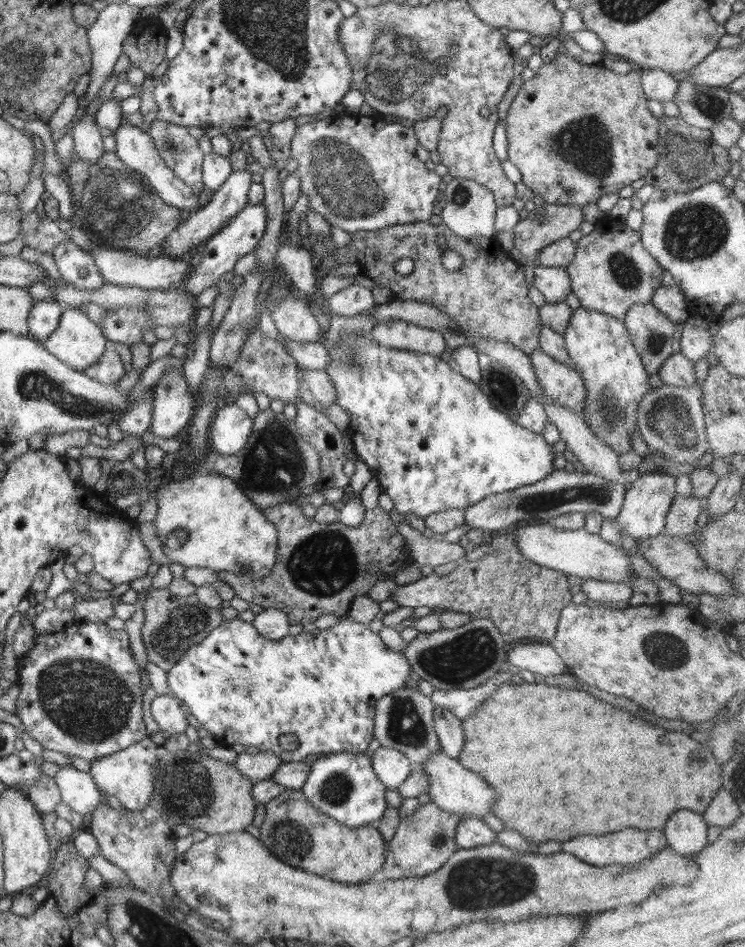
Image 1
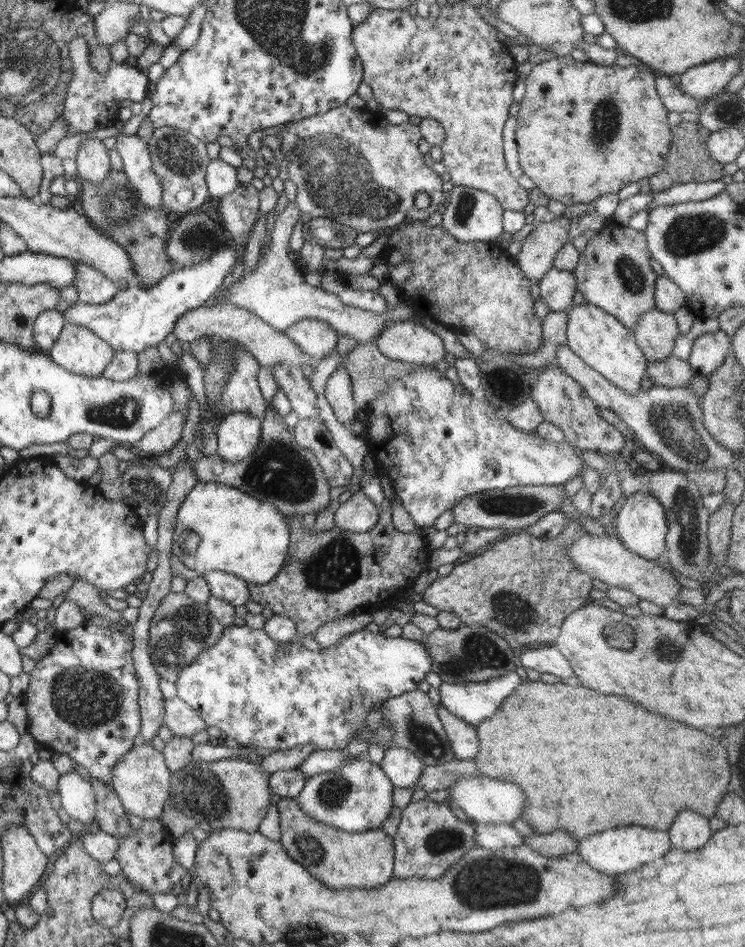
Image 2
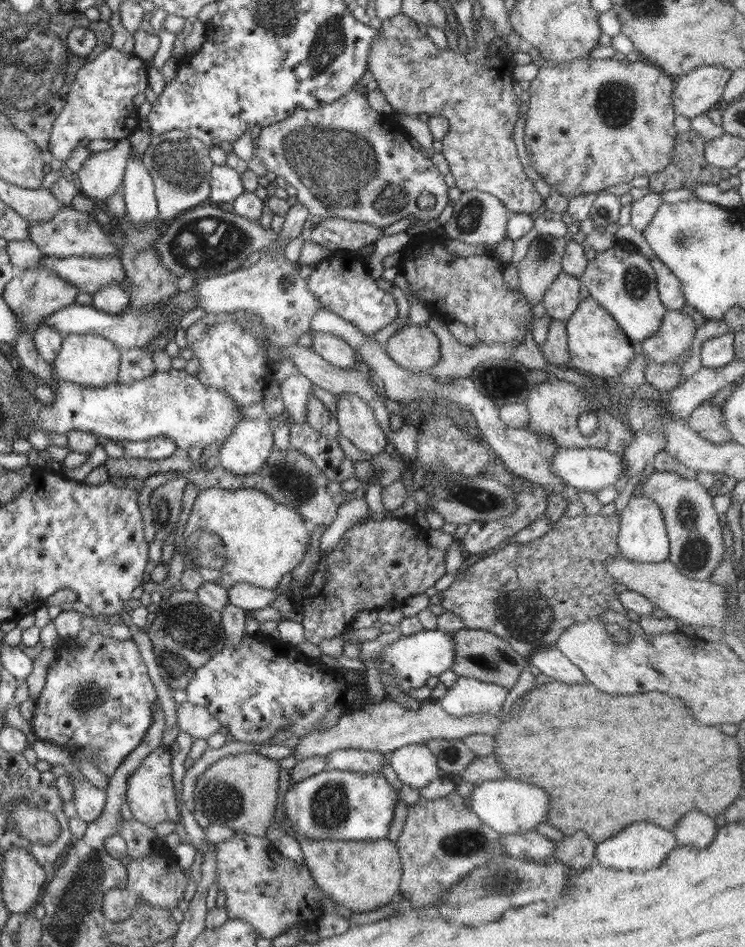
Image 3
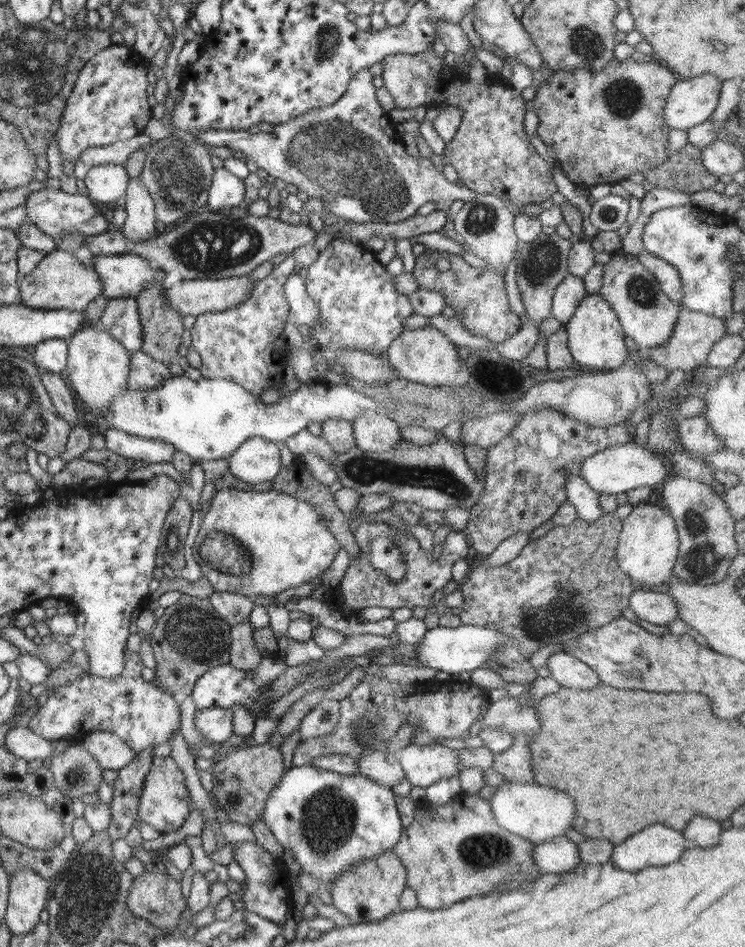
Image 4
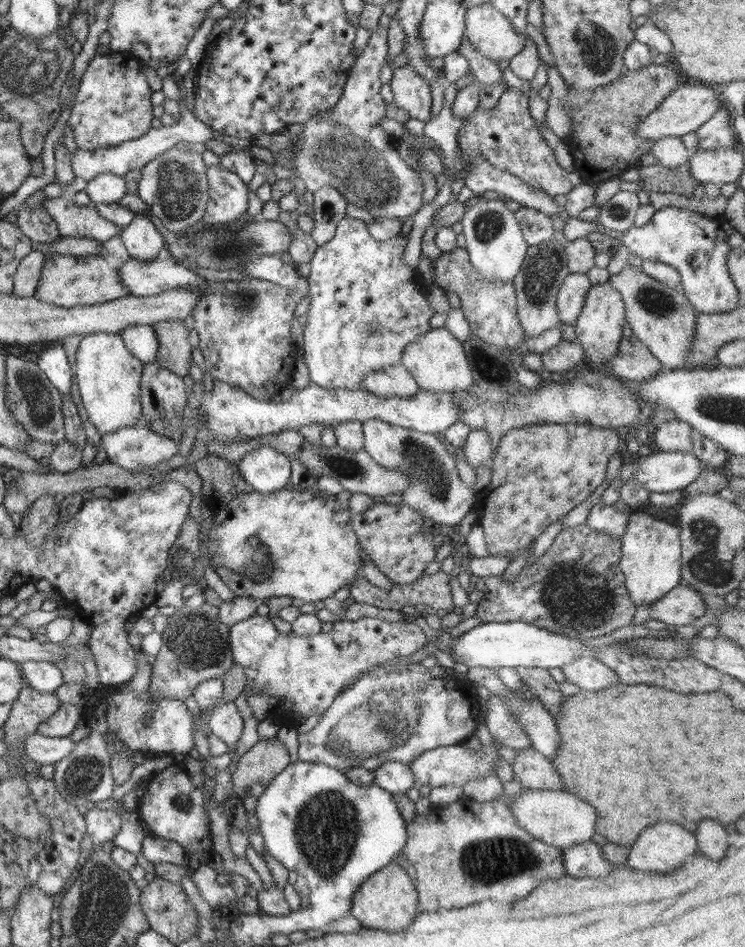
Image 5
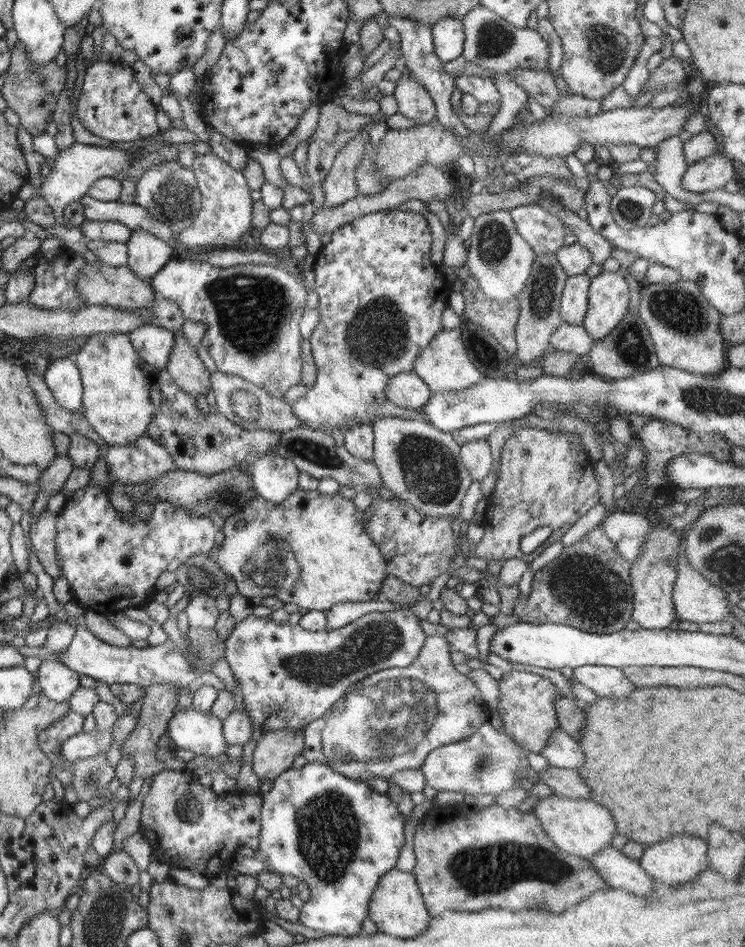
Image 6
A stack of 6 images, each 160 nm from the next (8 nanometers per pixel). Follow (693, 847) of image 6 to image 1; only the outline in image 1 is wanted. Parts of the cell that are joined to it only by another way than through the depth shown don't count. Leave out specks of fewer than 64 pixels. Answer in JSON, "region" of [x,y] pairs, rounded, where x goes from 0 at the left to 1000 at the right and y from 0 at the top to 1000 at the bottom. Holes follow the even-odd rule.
{"region":[[[838,876],[838,879],[821,879],[813,883],[779,883],[770,887],[762,887],[754,891],[754,899],[769,903],[793,914],[843,914],[856,912],[864,908],[872,908],[895,894],[894,885],[887,876]]]}

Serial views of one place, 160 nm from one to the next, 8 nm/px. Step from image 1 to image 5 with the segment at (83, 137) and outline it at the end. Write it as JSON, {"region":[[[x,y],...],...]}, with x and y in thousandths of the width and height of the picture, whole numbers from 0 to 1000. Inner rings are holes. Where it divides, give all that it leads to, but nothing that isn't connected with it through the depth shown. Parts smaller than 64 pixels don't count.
{"region":[[[149,182],[130,184],[117,192],[115,205],[123,215],[158,214],[170,204],[168,188]]]}

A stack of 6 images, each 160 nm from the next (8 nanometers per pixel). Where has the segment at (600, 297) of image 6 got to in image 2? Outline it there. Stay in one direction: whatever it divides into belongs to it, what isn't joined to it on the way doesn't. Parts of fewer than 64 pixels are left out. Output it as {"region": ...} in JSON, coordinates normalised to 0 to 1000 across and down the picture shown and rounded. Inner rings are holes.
{"region":[[[792,320],[769,322],[761,327],[761,333],[761,364],[765,370],[827,409],[846,417],[856,415],[862,411],[859,404],[867,395],[868,381],[850,351],[826,334]]]}

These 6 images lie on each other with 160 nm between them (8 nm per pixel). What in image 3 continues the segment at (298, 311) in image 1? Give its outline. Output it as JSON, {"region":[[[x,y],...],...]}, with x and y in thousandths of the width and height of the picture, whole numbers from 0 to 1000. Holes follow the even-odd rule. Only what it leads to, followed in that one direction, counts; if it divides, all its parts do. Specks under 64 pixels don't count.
{"region":[[[416,347],[415,353],[419,358],[417,367],[434,380],[452,389],[482,390],[478,372],[463,359],[446,352],[424,351],[421,347]]]}

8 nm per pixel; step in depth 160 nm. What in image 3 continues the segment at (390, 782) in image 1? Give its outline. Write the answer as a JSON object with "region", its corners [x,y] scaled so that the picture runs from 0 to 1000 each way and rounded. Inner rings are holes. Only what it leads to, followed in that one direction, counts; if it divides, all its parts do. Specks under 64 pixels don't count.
{"region":[[[570,785],[548,786],[528,792],[522,807],[537,826],[553,832],[569,832],[593,817],[585,799]]]}

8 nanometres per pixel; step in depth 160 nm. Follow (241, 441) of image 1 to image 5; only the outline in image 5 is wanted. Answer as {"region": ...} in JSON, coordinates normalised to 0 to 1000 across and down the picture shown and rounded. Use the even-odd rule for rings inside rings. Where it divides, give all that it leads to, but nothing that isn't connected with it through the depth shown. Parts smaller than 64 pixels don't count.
{"region":[[[360,470],[332,477],[318,491],[325,505],[349,522],[381,516],[391,502],[389,484]]]}

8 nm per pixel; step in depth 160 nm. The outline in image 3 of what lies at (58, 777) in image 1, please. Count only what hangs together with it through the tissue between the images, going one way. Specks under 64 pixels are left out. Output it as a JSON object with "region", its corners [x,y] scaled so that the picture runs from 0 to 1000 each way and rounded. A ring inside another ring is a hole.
{"region":[[[94,817],[94,828],[99,830],[99,839],[95,845],[102,852],[103,862],[117,869],[129,866],[141,852],[144,838],[129,832],[115,823],[106,825]]]}

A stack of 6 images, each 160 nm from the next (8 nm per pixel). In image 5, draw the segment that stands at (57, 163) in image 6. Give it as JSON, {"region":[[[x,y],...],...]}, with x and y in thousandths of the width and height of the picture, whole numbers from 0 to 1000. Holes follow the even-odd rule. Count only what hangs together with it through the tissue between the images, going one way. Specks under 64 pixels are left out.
{"region":[[[246,80],[236,84],[240,93],[240,101],[238,108],[242,113],[242,125],[231,132],[219,132],[213,135],[203,135],[193,144],[180,148],[170,148],[156,154],[144,154],[142,156],[128,156],[126,158],[110,158],[105,156],[97,163],[97,178],[101,186],[115,190],[117,192],[126,188],[130,184],[138,182],[149,182],[154,185],[165,187],[172,181],[189,180],[199,171],[207,169],[231,155],[236,155],[247,150],[279,150],[287,148],[291,138],[286,138],[278,131],[266,127],[256,116],[248,112],[248,91]]]}

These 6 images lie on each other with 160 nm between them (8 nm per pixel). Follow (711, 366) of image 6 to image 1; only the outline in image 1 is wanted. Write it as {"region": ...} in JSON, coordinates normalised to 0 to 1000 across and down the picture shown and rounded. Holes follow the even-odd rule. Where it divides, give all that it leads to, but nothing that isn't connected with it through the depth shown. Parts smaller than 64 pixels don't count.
{"region":[[[811,230],[803,232],[797,243],[772,257],[773,266],[765,279],[761,279],[760,287],[766,296],[766,308],[776,314],[781,324],[789,327],[809,329],[836,338],[843,326],[850,321],[870,321],[875,312],[889,300],[890,283],[883,276],[863,261],[860,245],[843,241],[838,233],[816,233]]]}

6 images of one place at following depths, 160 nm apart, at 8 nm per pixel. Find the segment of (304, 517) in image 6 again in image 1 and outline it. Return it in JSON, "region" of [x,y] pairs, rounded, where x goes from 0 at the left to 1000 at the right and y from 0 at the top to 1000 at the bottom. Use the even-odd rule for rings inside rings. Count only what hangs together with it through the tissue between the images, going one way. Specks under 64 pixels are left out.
{"region":[[[268,497],[217,513],[209,528],[212,541],[205,553],[228,593],[248,599],[315,604],[338,614],[365,602],[370,593],[370,556],[311,506]]]}

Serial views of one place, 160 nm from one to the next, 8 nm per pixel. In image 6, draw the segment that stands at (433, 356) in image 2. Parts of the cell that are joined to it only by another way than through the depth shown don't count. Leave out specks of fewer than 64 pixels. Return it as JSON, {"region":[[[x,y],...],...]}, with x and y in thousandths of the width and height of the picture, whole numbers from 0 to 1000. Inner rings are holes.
{"region":[[[593,347],[588,350],[573,366],[564,369],[564,374],[556,382],[554,393],[564,397],[572,407],[583,415],[620,414],[631,408],[643,405],[650,400],[647,394],[642,392],[631,382],[624,372],[624,365],[619,358],[616,347]]]}

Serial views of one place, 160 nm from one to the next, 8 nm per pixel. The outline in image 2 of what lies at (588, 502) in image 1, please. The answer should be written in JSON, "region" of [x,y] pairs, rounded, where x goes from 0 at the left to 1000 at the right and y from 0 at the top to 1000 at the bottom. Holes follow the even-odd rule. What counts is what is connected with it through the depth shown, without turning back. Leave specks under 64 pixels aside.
{"region":[[[710,512],[679,515],[677,517],[650,518],[617,528],[605,540],[612,553],[624,556],[679,558],[697,561],[714,555],[728,545],[752,537],[754,529],[762,526],[756,513]]]}

